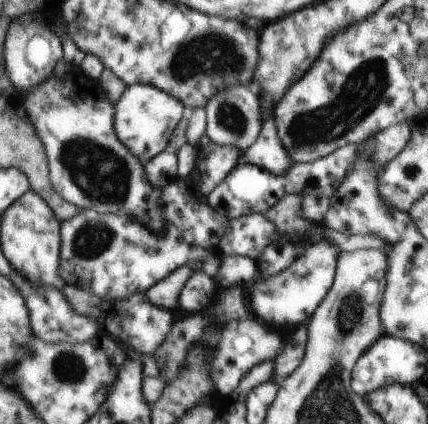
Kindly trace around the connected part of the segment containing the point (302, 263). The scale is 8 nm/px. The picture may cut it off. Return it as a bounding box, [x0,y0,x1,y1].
[244,238,338,330]

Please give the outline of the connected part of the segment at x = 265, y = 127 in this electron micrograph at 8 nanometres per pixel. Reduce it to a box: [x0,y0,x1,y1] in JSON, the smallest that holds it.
[239,114,294,176]

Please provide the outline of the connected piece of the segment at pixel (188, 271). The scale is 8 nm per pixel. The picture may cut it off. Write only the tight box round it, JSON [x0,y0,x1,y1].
[143,265,195,311]

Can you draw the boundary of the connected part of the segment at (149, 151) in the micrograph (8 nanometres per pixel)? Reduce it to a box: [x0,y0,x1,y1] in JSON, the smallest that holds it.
[115,84,186,164]

